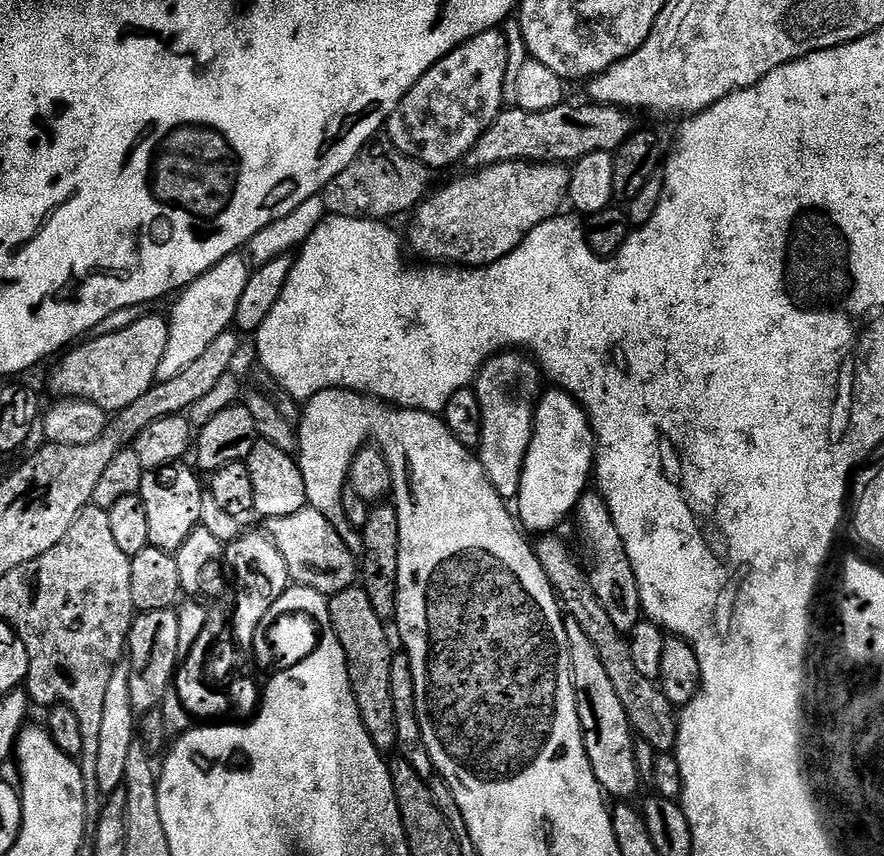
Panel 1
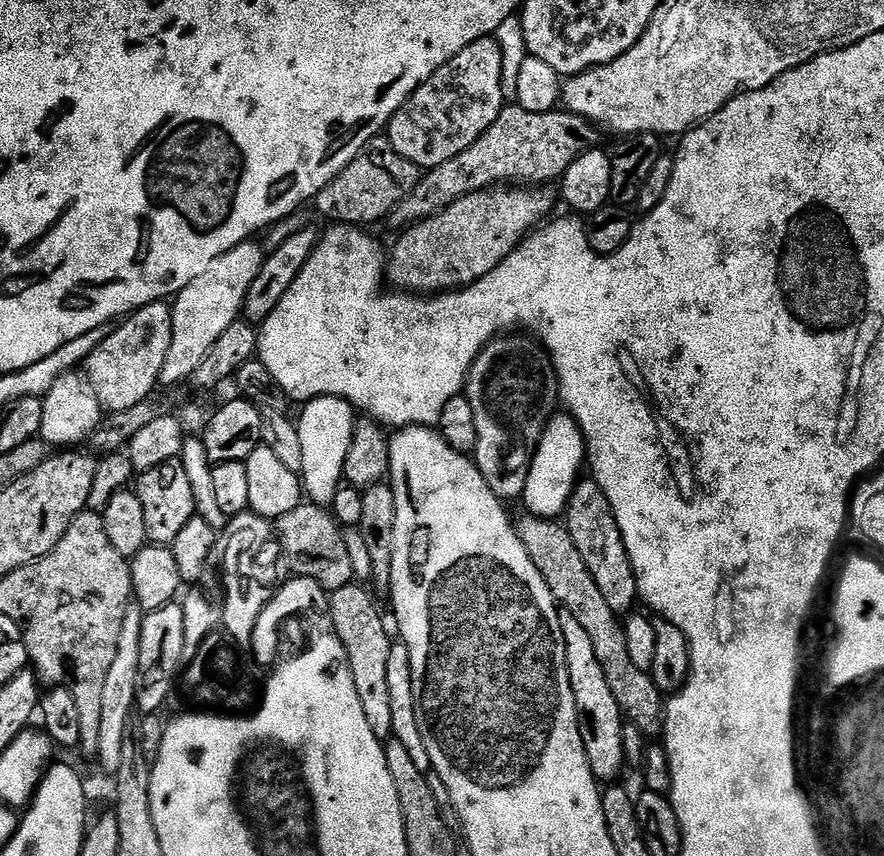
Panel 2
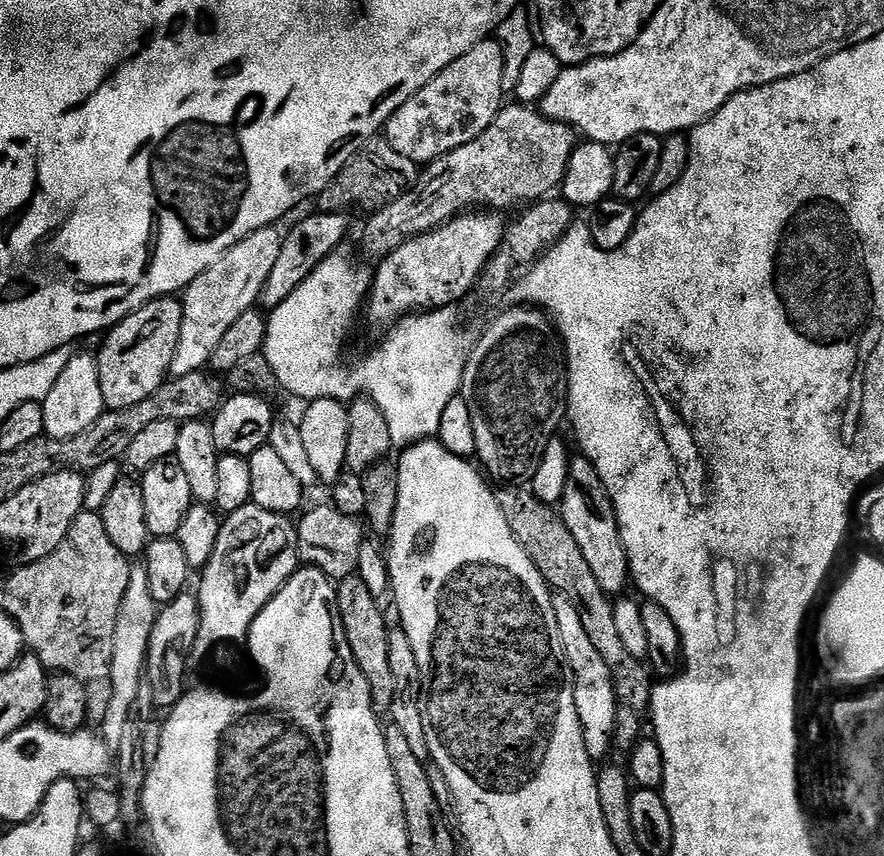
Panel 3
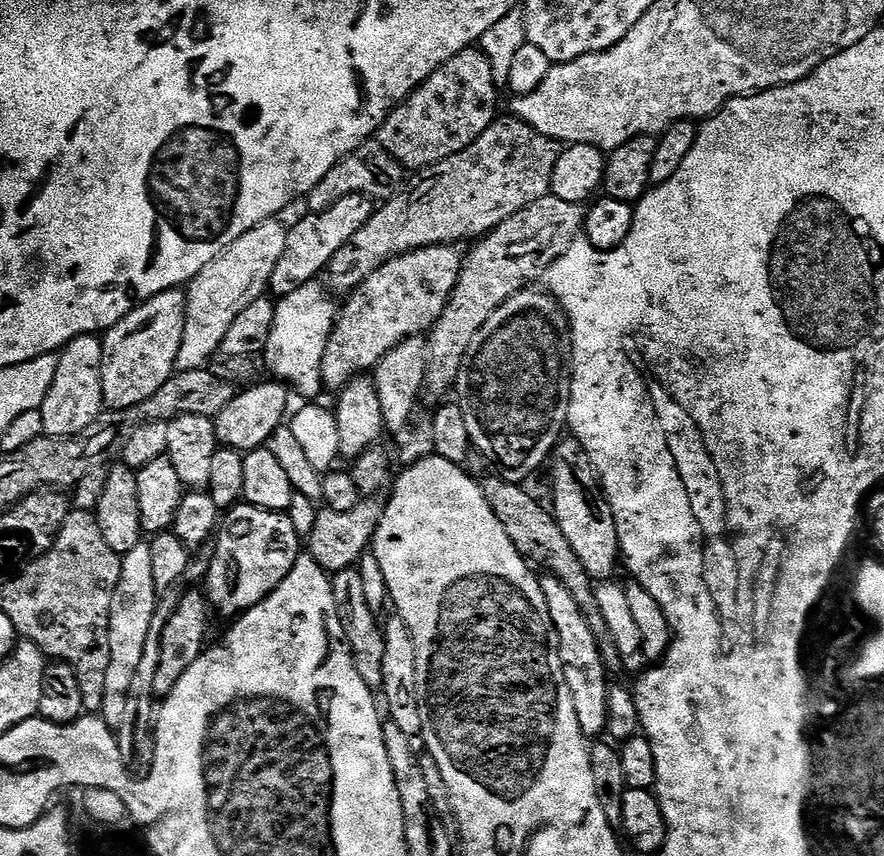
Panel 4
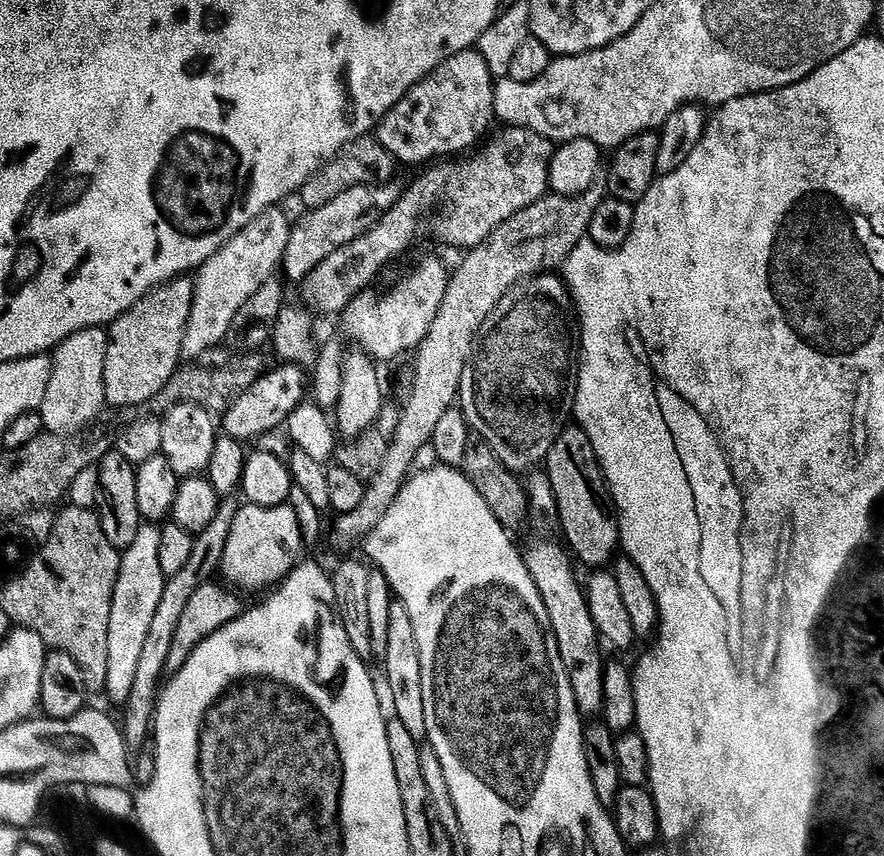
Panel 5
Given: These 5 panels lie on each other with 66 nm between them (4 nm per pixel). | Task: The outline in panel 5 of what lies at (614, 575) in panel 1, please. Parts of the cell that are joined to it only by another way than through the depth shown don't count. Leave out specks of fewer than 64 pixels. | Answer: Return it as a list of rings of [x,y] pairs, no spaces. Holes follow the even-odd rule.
[[[578,426],[565,427],[554,442],[546,461],[546,475],[556,495],[558,521],[564,527],[563,539],[571,555],[579,563],[581,560],[589,564],[592,570],[611,565],[620,548],[620,522],[616,519],[594,446],[590,446],[590,438]]]

